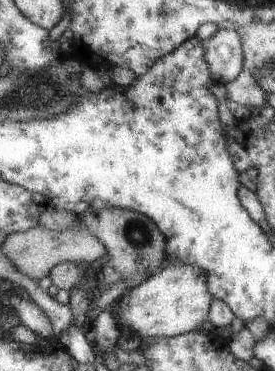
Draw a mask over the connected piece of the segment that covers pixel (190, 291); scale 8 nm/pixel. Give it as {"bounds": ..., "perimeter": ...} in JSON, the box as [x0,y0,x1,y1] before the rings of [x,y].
{"bounds":[118,264,214,339],"perimeter":[[[172,264],[121,296],[118,325],[120,329],[126,328],[125,332],[134,332],[142,339],[179,336],[198,330],[209,319],[214,298],[205,269],[196,264]]]}

